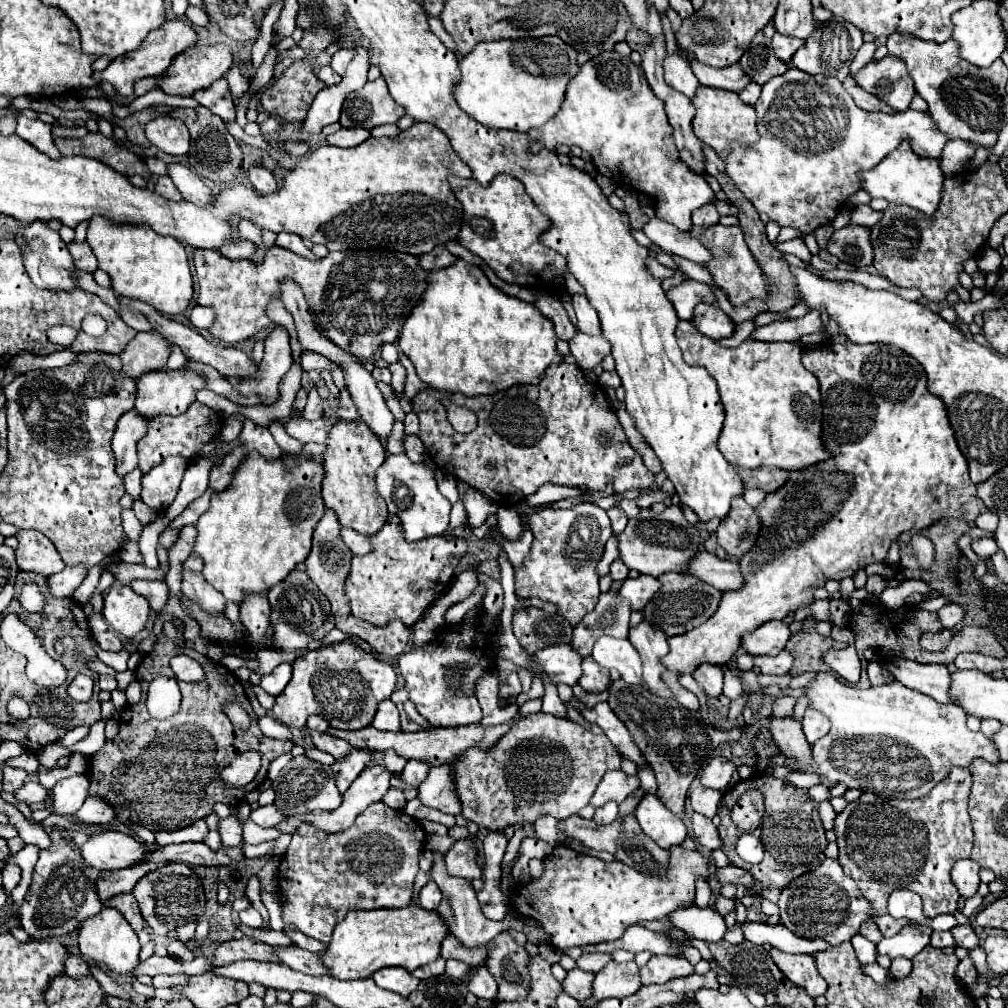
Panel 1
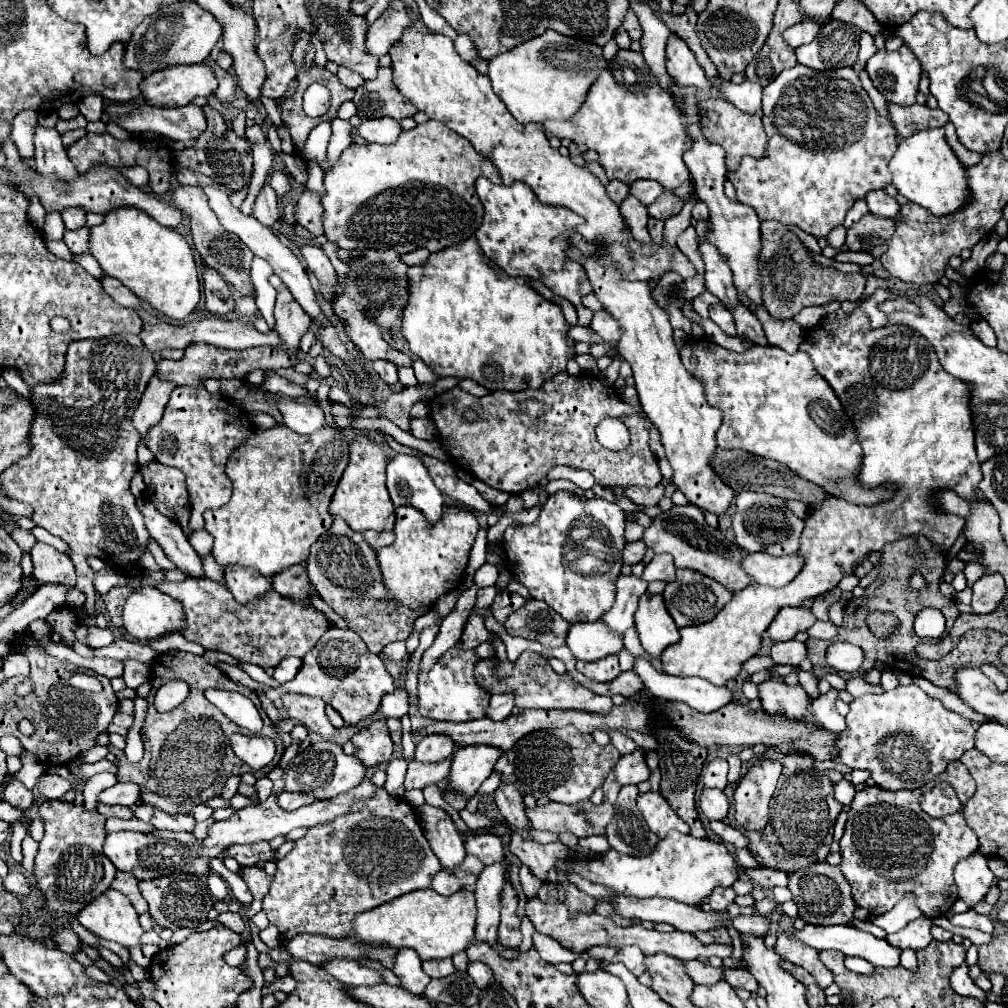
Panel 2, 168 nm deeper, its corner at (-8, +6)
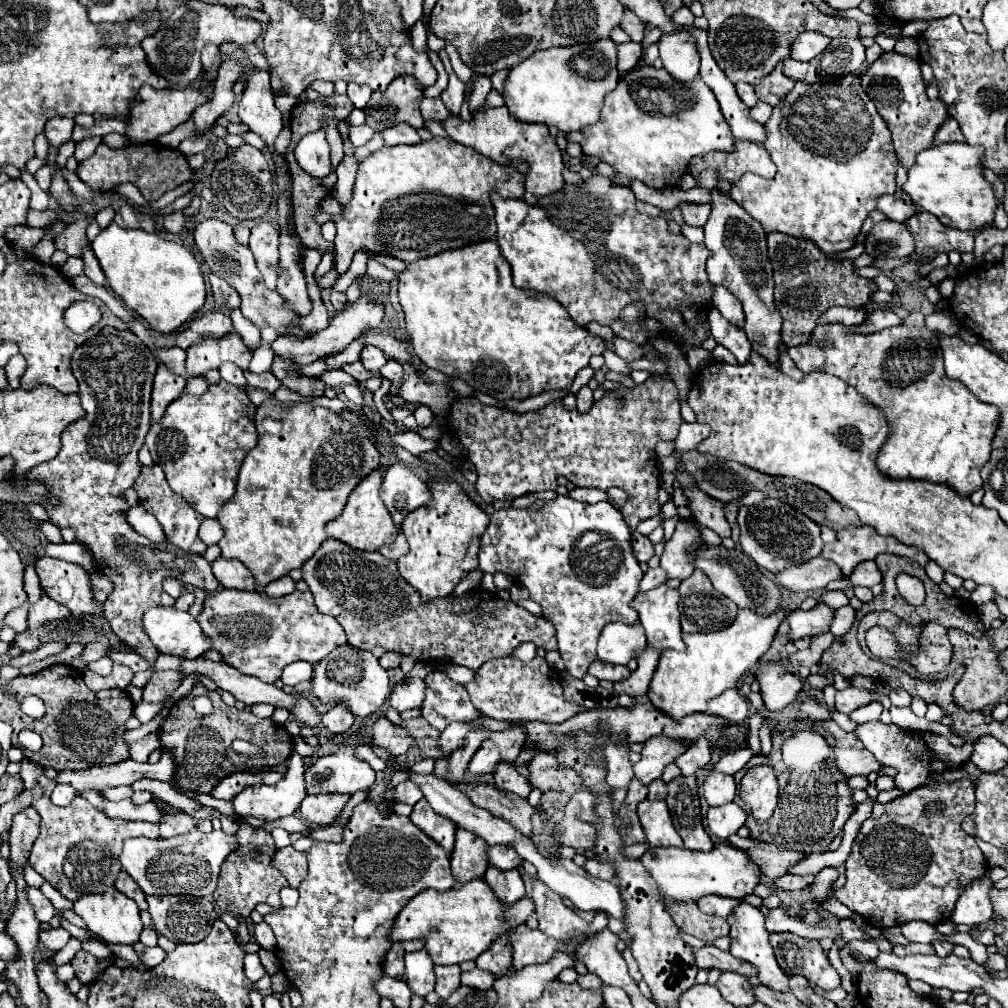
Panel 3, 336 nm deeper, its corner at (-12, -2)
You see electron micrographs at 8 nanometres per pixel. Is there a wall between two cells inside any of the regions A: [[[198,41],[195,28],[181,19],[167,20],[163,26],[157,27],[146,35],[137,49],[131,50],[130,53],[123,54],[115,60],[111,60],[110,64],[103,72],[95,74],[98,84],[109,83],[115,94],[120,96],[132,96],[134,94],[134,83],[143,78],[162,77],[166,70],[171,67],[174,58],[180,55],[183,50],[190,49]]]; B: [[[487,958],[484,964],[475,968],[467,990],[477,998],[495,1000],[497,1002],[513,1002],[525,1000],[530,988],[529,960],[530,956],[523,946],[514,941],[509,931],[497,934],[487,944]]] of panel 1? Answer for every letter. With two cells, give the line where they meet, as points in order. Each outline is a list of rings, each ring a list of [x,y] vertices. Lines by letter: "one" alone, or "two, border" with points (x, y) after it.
A: one
B: two, border (483, 964), (496, 982), (497, 992), (495, 999)

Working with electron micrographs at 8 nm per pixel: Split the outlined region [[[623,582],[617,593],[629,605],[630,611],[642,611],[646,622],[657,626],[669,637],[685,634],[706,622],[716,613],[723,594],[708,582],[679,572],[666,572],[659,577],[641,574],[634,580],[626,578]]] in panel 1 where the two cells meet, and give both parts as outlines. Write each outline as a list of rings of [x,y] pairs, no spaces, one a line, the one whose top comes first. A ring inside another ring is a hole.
[[[666,572],[657,577],[657,580],[660,582],[660,589],[642,609],[643,619],[663,630],[669,637],[693,630],[716,613],[723,593],[708,582],[679,572]]]
[[[641,574],[640,577],[626,578],[620,590],[617,592],[620,598],[627,603],[630,611],[642,611],[650,598],[660,589],[657,577]]]

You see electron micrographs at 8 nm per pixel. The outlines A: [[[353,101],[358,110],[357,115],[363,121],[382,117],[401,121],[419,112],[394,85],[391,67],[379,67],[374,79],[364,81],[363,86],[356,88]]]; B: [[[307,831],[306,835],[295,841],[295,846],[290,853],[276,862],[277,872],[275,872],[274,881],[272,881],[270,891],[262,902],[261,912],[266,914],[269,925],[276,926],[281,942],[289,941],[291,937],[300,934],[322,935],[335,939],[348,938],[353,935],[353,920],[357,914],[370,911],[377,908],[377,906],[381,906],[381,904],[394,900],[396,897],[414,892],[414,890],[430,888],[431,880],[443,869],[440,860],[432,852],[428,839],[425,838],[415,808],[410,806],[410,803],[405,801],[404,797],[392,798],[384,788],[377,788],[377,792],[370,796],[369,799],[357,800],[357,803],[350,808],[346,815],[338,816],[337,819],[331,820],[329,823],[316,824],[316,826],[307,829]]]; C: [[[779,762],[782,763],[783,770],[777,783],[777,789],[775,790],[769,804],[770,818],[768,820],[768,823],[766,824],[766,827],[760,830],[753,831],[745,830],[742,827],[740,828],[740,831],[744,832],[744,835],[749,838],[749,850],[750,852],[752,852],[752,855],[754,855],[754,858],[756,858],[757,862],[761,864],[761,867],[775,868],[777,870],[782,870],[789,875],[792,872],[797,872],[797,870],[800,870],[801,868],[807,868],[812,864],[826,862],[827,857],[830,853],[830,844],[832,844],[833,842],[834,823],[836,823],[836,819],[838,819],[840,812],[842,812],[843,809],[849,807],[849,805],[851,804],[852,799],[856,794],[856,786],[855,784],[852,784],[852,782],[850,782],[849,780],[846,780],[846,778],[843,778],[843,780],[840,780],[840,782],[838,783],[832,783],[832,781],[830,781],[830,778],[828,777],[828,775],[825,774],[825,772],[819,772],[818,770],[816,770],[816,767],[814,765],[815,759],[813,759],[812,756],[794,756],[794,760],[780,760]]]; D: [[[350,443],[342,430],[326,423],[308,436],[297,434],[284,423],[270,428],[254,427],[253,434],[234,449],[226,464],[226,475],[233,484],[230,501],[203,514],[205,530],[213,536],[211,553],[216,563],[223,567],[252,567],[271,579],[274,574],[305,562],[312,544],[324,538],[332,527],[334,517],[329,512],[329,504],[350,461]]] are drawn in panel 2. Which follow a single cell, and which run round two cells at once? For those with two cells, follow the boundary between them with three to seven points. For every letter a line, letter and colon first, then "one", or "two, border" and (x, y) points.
A: one
B: one
C: two, border (834, 783), (833, 795), (846, 807)
D: one

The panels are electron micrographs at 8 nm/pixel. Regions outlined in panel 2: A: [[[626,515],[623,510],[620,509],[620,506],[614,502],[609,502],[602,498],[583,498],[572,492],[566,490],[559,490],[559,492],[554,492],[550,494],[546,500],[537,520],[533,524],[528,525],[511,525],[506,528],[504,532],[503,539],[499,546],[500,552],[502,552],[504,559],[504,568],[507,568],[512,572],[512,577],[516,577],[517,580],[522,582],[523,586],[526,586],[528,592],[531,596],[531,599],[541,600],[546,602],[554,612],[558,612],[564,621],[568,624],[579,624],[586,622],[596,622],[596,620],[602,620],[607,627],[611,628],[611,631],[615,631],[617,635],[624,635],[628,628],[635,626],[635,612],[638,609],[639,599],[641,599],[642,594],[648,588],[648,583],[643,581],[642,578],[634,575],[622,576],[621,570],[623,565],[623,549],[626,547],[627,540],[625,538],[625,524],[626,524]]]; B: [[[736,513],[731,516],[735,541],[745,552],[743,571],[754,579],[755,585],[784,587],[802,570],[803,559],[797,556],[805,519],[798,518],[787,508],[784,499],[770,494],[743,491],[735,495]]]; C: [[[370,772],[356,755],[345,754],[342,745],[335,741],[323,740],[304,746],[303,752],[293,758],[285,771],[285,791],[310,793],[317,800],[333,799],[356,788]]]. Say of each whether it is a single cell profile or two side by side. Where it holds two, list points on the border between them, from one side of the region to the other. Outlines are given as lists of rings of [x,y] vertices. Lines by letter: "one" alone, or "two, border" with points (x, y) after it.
A: two, border (621, 575), (614, 581), (616, 589), (614, 601), (601, 618)
B: two, border (746, 554), (758, 551), (765, 551), (774, 556), (796, 554)
C: one

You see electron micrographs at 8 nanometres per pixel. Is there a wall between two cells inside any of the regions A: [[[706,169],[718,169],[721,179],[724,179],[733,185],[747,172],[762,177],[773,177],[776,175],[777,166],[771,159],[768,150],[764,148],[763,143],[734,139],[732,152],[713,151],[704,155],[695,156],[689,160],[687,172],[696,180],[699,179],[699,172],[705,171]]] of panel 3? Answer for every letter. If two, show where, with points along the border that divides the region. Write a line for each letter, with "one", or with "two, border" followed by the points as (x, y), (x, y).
A: one

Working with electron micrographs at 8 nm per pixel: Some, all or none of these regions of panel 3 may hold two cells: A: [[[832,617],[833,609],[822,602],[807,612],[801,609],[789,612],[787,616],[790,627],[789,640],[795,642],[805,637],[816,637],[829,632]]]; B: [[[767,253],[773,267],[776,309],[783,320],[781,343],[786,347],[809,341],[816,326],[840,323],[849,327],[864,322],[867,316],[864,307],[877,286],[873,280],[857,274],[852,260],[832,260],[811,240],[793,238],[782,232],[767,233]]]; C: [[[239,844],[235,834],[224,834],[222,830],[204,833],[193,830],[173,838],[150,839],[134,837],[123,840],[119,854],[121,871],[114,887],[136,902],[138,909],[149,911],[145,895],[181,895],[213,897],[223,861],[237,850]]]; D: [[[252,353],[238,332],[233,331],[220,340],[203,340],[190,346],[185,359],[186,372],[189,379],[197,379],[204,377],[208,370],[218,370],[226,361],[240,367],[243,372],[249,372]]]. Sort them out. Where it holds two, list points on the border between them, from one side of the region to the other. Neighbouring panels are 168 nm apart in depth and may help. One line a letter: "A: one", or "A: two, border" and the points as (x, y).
A: one
B: two, border (863, 307), (832, 306), (816, 319), (816, 325)
C: two, border (121, 871), (125, 871), (145, 894)
D: one

